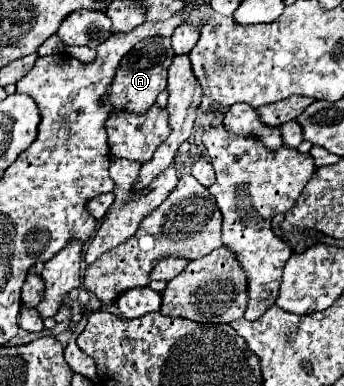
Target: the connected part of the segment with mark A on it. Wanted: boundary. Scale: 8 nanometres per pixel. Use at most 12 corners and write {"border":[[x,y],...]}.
{"border":[[144,38],[120,62],[102,104],[146,112],[166,88],[170,38]]}

